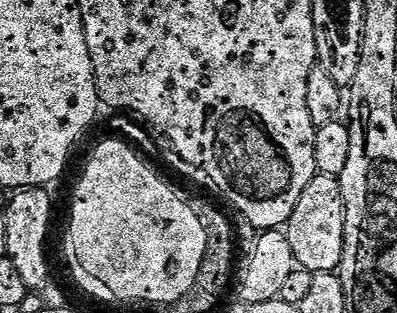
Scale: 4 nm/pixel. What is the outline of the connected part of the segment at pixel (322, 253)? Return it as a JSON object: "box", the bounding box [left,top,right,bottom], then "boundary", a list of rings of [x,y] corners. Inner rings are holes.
{"box":[287,173,345,273],"boundary":[[[318,173],[303,189],[303,197],[299,197],[299,205],[295,205],[289,218],[287,234],[300,270],[333,273],[340,268],[345,248],[345,202],[338,176]]]}

